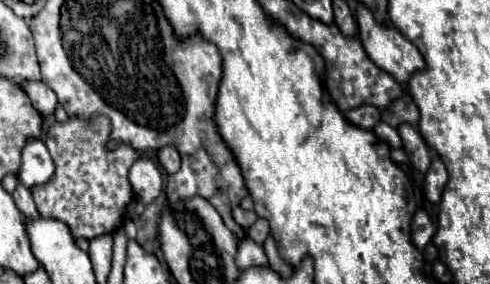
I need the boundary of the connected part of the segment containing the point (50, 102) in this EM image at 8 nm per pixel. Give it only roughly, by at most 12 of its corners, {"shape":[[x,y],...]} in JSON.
{"shape":[[26,82],[34,108],[52,116],[58,96],[44,82]]}

